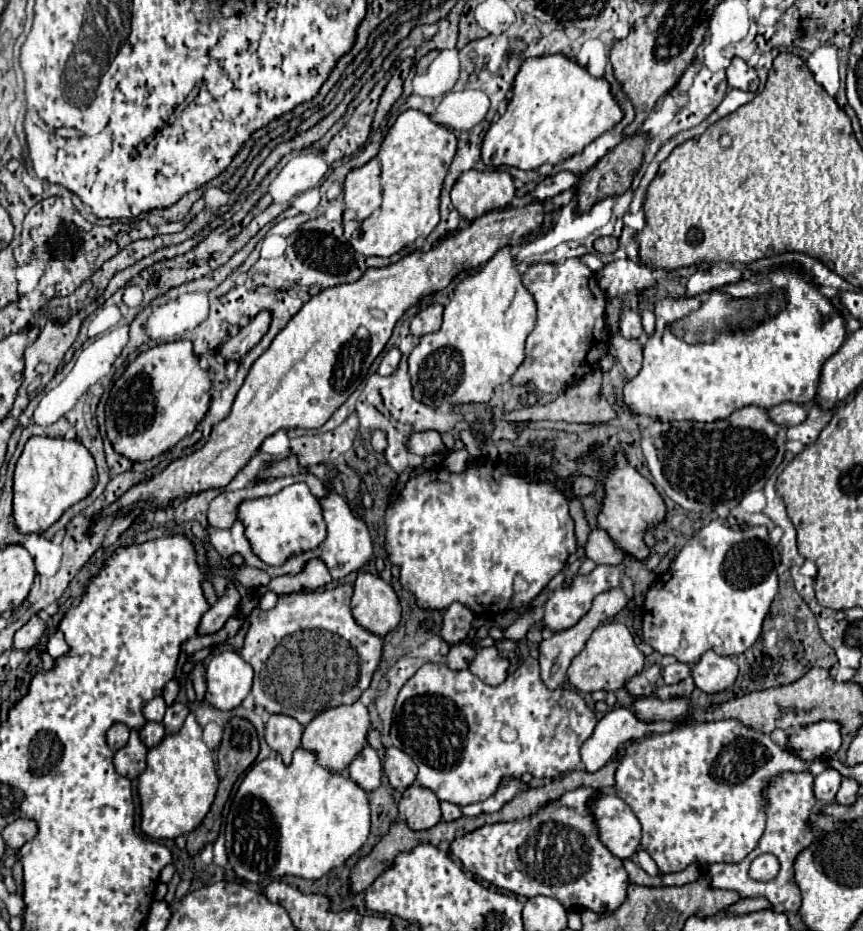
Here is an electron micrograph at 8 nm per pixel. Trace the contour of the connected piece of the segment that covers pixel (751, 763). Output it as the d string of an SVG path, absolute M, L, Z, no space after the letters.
M716 720L716 722L702 722L702 724L692 724L692 726L682 726L682 728L674 728L672 732L668 734L652 734L648 738L640 738L640 740L632 740L628 744L624 744L618 754L620 758L620 766L616 768L616 794L632 808L632 812L636 814L636 818L640 820L642 824L642 850L646 850L654 862L658 864L660 872L662 874L668 874L668 872L680 872L684 870L686 866L690 864L710 864L710 862L740 862L744 860L756 846L758 846L758 840L764 832L764 824L766 824L766 814L764 814L764 798L762 798L762 788L766 786L766 780L780 774L780 772L802 772L802 770L810 770L812 774L822 774L828 764L826 762L820 762L820 760L814 760L814 762L802 762L800 758L788 754L782 746L778 746L768 734L764 732L758 732L758 730L752 730L752 728L746 728L740 720Z

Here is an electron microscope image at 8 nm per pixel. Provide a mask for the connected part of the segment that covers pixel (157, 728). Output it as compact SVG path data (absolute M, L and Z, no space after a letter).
M148 722L148 724L140 730L140 738L142 738L142 742L144 742L146 748L158 746L164 736L166 736L164 726L162 726L162 724L156 724L156 722Z

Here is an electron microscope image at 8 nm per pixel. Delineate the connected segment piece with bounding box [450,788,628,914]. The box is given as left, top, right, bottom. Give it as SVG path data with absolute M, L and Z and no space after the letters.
M576 788L572 792L566 792L560 800L550 802L538 814L522 818L522 822L496 824L494 828L480 828L476 832L468 832L468 834L464 834L464 838L458 838L452 842L450 852L476 878L482 878L498 888L518 894L518 896L532 898L532 896L544 894L544 896L552 896L552 898L560 900L560 904L566 910L590 908L598 914L614 912L626 900L628 874L622 866L622 860L616 858L600 842L600 834L596 834L596 818L592 818L592 814L588 814L588 798L592 798L592 794L598 794L598 790L596 788Z

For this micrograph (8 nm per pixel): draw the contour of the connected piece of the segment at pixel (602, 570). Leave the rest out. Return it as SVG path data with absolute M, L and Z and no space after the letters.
M596 566L588 576L578 574L568 588L556 590L544 604L542 624L550 632L572 628L592 606L592 600L610 588L620 586L620 570L616 566Z

